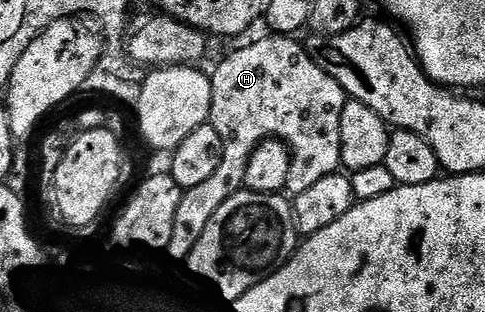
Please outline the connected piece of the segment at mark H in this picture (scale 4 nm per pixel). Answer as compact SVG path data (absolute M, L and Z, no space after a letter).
M270 34L267 40L258 40L255 44L250 44L247 48L242 48L239 52L234 52L215 72L210 76L210 85L212 86L212 106L210 107L209 124L216 130L216 134L220 134L220 138L224 142L224 158L220 162L220 170L216 170L216 174L212 174L212 178L208 178L208 182L203 182L201 186L188 188L183 191L182 201L180 202L180 210L176 210L176 222L172 222L172 242L168 242L165 255L170 256L170 260L178 266L185 265L186 260L192 254L192 250L196 246L196 242L200 242L200 234L204 234L204 229L208 227L208 222L212 222L212 218L220 206L224 206L224 202L228 202L230 198L235 196L237 192L243 191L246 182L246 167L250 162L250 156L253 155L258 145L265 140L280 140L287 148L290 149L290 177L286 183L289 195L291 197L304 194L304 190L309 190L316 182L320 182L322 178L328 178L335 175L342 168L342 155L340 154L340 114L344 114L344 106L347 102L347 94L340 86L340 82L336 82L336 78L328 78L328 74L324 74L324 70L320 70L320 66L316 66L316 62L312 62L312 58L306 53L305 43L299 42L297 39L291 38L286 34Z

